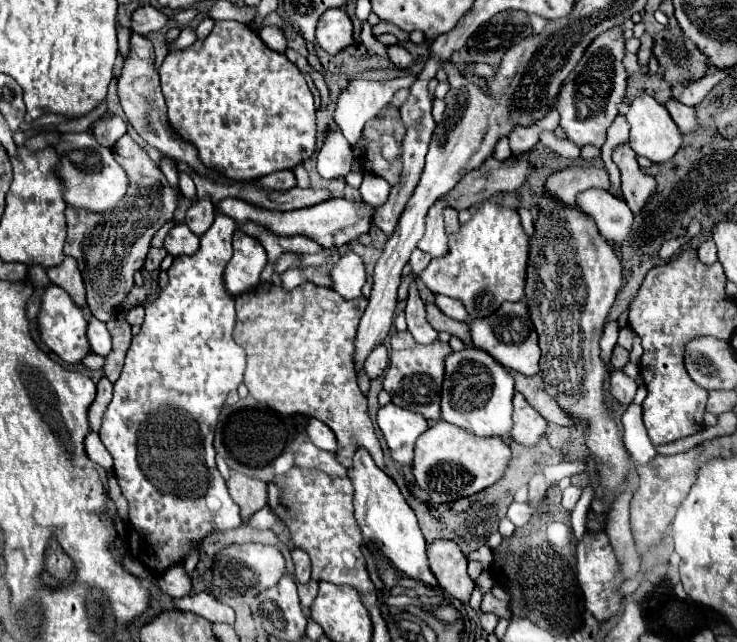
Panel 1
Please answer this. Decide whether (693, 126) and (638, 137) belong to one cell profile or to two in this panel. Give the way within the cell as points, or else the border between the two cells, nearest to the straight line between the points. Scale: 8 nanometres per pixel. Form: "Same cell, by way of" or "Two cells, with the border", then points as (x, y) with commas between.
Two cells, with the border (665, 105), (673, 122), (677, 124), (681, 134), (685, 136)

